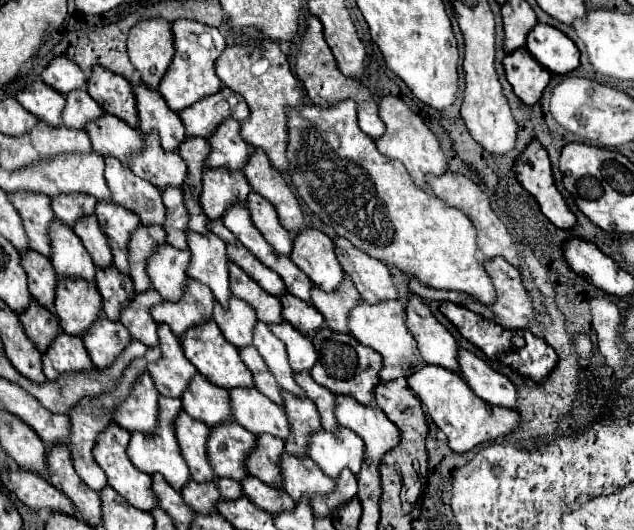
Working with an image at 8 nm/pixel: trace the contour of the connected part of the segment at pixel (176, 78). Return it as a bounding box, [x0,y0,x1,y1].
[159,18,227,112]

